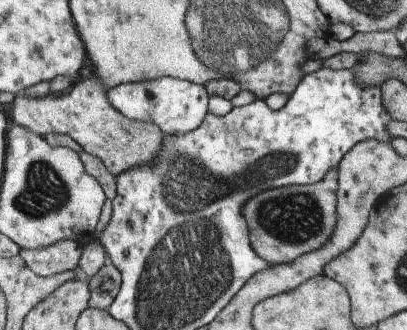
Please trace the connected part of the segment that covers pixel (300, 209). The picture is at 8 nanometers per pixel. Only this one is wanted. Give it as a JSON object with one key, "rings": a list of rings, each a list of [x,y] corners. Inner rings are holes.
{"rings":[[[338,167],[316,184],[269,188],[250,197],[242,209],[253,251],[269,263],[286,264],[328,242],[336,224]]]}

